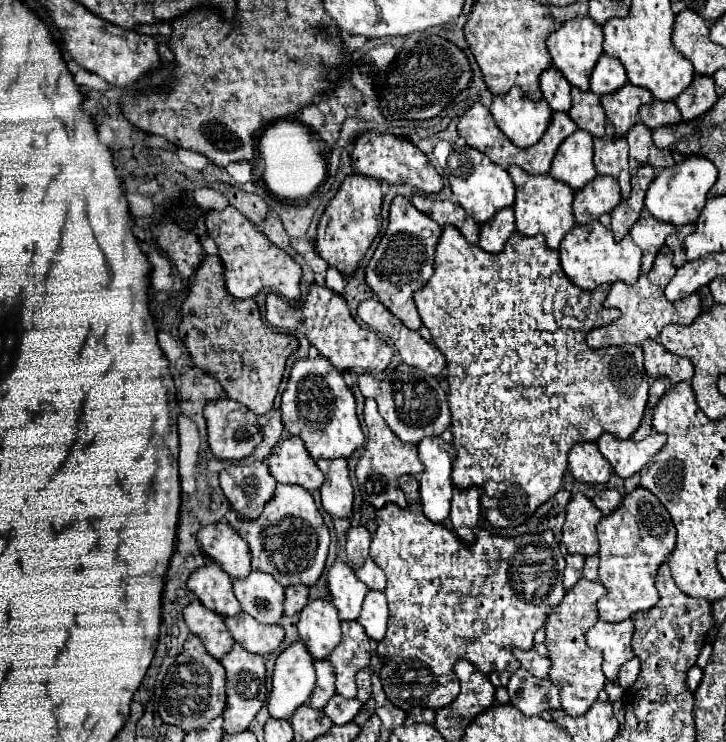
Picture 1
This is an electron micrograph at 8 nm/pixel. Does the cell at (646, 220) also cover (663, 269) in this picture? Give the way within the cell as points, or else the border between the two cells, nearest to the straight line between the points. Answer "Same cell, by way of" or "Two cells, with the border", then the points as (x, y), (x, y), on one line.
Two cells, with the border (641, 274), (648, 274), (652, 270), (656, 255), (661, 251), (661, 248), (665, 244)

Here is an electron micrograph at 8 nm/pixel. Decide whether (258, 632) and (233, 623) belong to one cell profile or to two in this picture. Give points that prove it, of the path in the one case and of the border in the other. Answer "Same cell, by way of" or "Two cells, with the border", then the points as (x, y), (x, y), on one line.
Same cell, by way of (243, 635)

